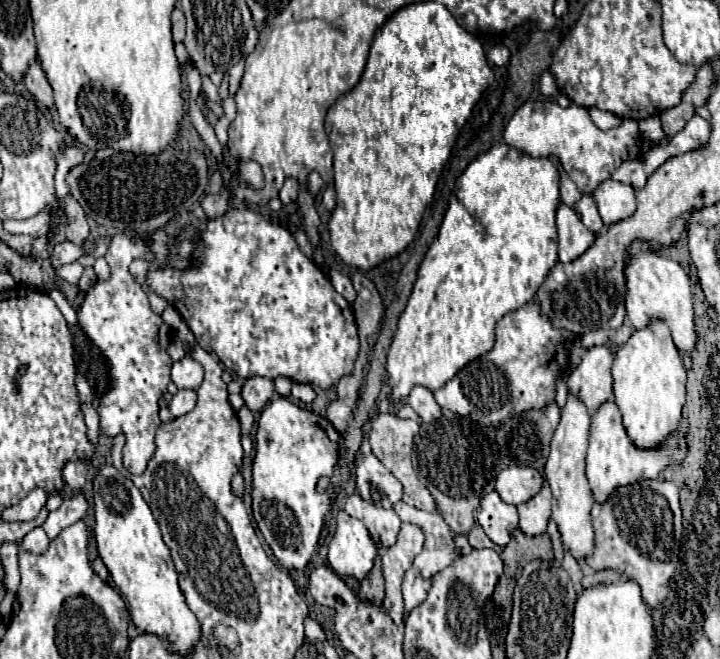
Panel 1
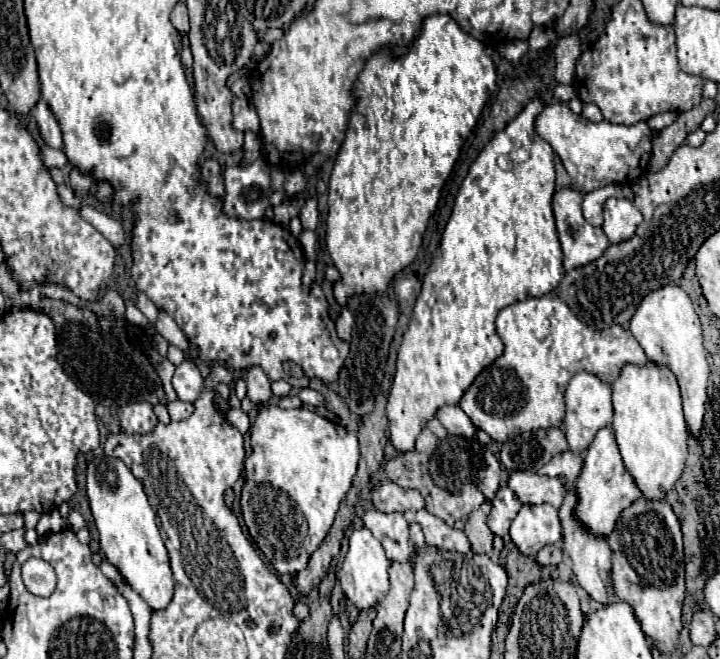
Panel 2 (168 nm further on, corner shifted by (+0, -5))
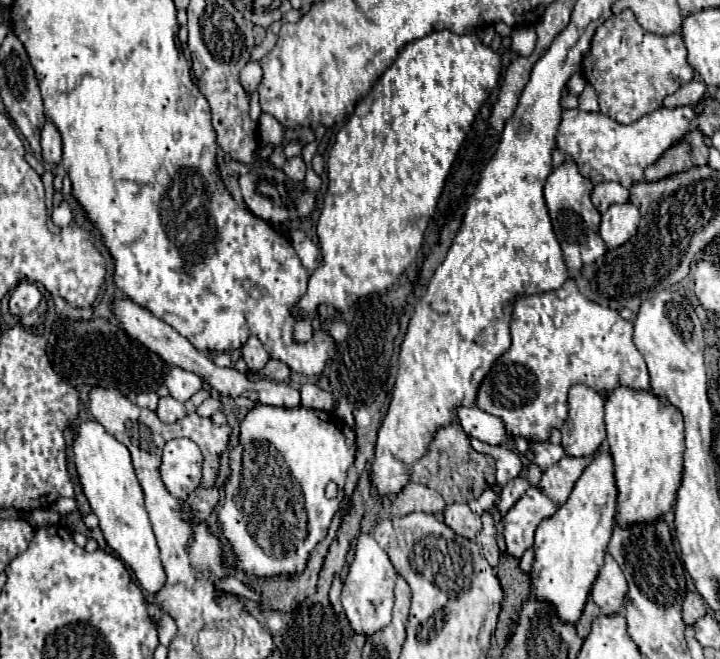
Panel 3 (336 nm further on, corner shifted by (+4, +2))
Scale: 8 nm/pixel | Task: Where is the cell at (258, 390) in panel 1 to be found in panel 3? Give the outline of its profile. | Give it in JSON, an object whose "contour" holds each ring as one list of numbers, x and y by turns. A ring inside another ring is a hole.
{"contour":[[251,337,245,343,245,347,241,349,241,353,243,353,243,359,245,359,247,367,249,367,249,371,247,371,249,375,259,375,261,369,269,361,269,355,265,353,265,349,263,349,263,345,261,345,261,341,257,337]]}

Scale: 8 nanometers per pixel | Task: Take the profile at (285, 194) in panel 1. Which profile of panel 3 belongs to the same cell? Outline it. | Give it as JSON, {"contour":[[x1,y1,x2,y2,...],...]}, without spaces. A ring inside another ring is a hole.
{"contour":[[293,157,293,159,289,159,289,161,283,165,283,173,285,173,291,181,303,181,303,179,305,179,305,171,307,171,307,167,305,167,305,163,303,163,301,157]]}

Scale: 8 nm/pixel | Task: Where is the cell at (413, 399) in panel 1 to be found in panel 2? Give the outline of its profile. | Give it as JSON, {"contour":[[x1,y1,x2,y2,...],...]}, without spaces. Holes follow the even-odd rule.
{"contour":[[443,406,437,412,437,418,441,424,455,436,465,436,465,438,477,438,477,428,471,422,471,418,459,408,459,406]]}

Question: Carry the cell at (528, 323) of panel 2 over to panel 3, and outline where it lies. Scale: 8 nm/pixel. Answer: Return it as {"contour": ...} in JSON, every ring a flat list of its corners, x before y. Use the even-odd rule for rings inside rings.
{"contour":[[571,279,571,291,567,287,559,287,557,291,547,291,547,293,541,293,541,295,531,295,531,297,519,297,515,303,513,303,513,317,511,317,511,347,495,361,495,365,491,367,491,371,485,375,479,391,477,391,477,407,483,409,485,413,491,413,495,417,499,417,503,423,505,423,505,429,507,433,511,435,519,435,519,437,525,437,525,439,533,439,533,441,547,441,549,439,549,431,553,427,561,427,565,417,567,417,567,391,573,383,585,383,589,385,591,389,599,391,599,393,611,393,617,385,629,385,633,389,649,389,649,371,647,371,647,365,645,365,645,359,641,357,639,349,635,347,633,343,633,323,621,319,621,315,609,307,601,307,589,299,585,299,577,287,575,287,575,281]]}

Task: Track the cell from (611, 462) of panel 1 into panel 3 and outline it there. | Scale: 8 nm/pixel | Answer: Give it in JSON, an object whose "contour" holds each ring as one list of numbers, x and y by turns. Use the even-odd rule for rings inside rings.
{"contour":[[603,443,593,461,585,467,577,479,569,499,557,509,557,513,545,519,535,531,535,563,531,569,533,593,537,599,555,605,557,615,563,621,577,623,585,607,591,585,603,565,603,555,611,539,611,529,617,515,617,485,613,477,613,457,609,457]]}

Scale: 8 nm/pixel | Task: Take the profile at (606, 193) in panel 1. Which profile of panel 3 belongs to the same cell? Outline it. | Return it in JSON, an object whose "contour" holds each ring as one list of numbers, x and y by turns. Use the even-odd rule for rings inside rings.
{"contour":[[621,203,621,205,611,205,603,215,601,215,601,229,599,235,603,237,605,245,609,249,623,245,629,241,639,223,639,209,631,203]]}

